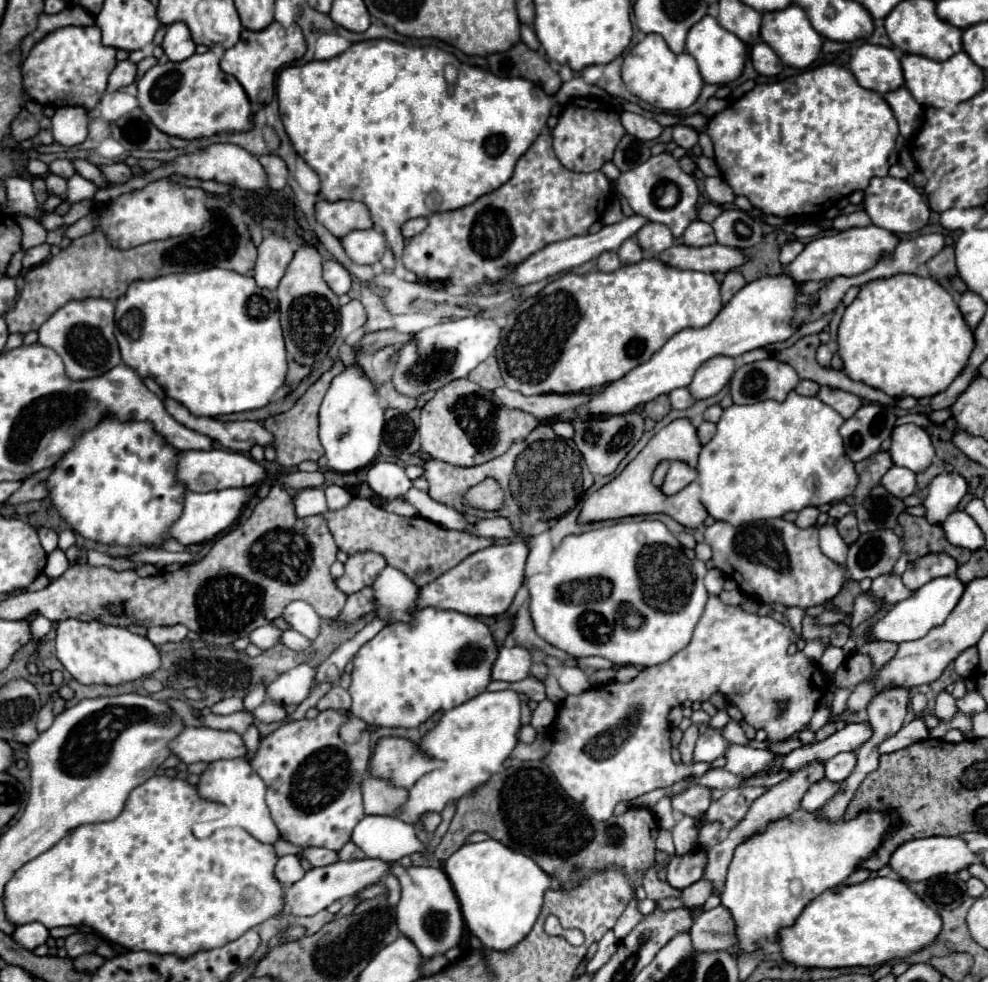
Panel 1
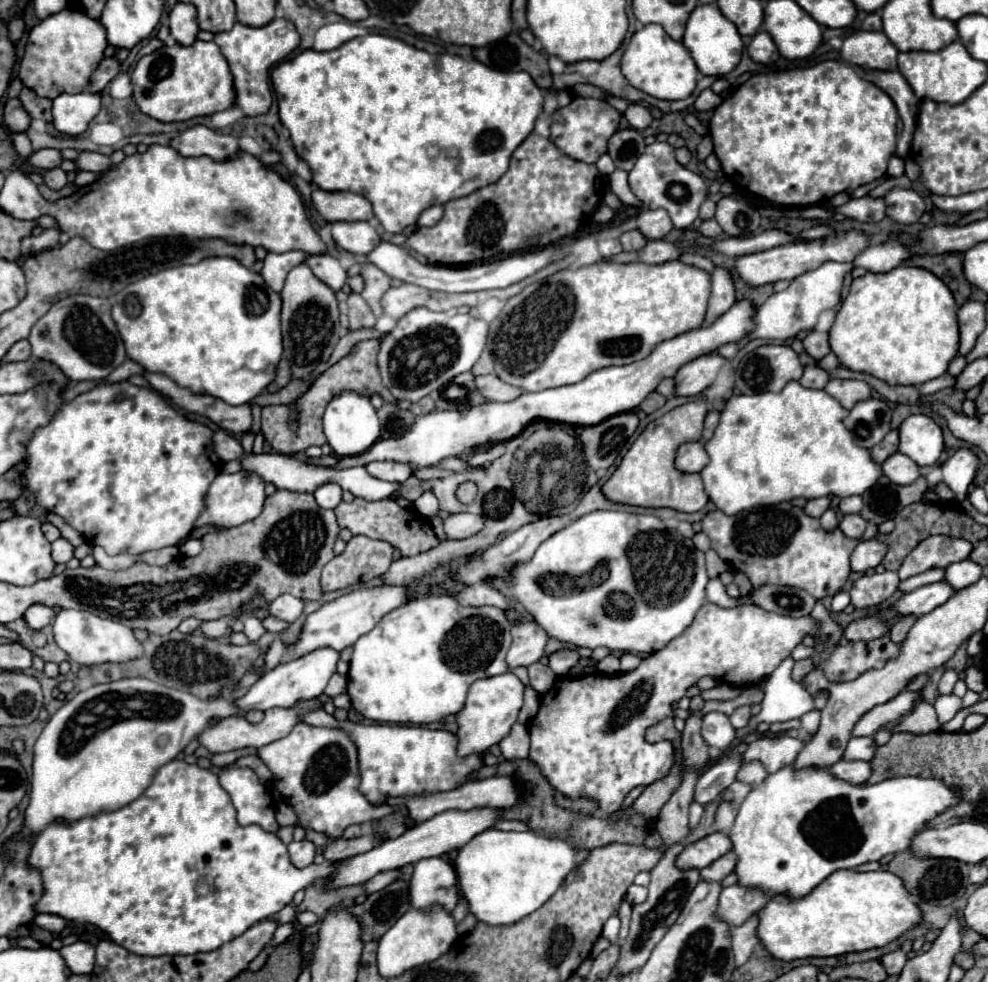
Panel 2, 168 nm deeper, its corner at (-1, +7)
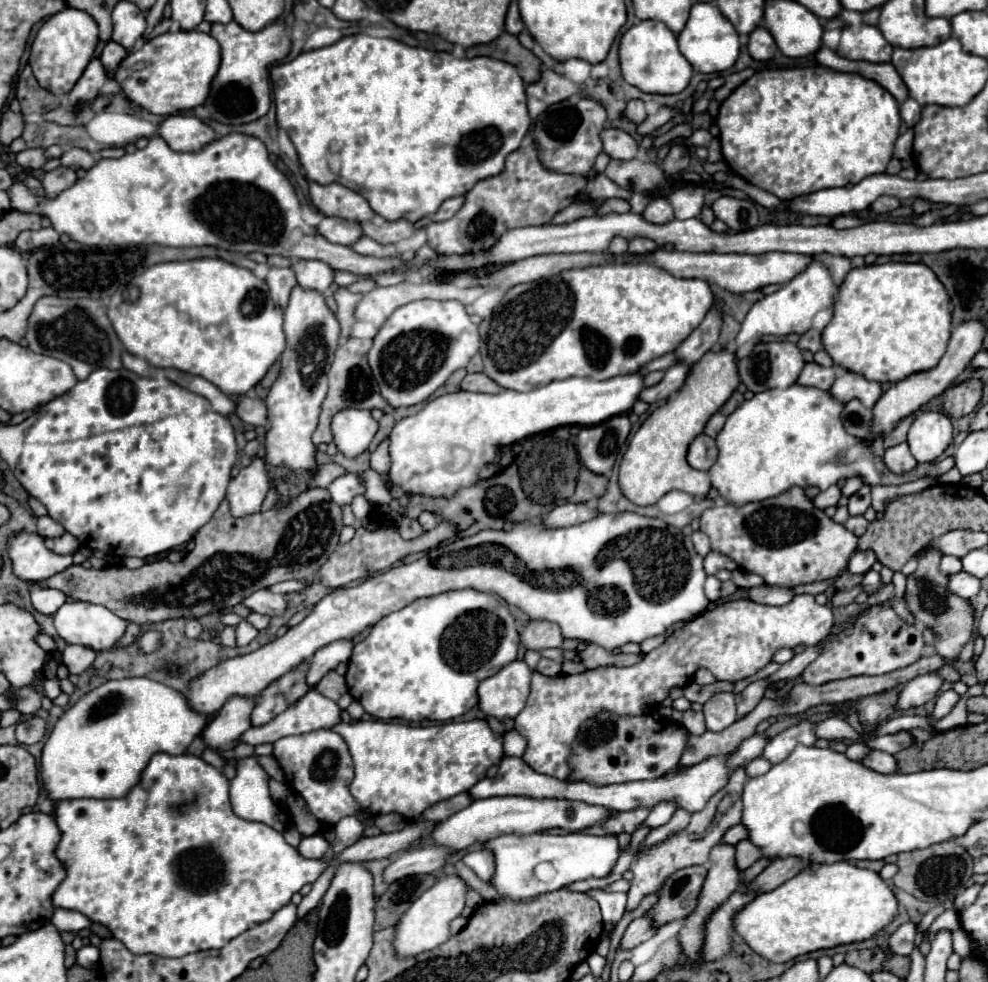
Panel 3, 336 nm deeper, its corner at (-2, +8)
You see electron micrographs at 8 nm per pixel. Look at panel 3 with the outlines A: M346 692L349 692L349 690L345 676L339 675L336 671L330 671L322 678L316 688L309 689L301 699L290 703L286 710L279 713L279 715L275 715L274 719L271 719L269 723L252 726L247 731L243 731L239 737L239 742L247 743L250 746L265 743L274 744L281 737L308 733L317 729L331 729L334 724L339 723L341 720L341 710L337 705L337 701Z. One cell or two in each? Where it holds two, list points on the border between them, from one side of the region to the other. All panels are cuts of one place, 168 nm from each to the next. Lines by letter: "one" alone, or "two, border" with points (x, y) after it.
A: two, border (314, 688), (327, 698), (336, 701)

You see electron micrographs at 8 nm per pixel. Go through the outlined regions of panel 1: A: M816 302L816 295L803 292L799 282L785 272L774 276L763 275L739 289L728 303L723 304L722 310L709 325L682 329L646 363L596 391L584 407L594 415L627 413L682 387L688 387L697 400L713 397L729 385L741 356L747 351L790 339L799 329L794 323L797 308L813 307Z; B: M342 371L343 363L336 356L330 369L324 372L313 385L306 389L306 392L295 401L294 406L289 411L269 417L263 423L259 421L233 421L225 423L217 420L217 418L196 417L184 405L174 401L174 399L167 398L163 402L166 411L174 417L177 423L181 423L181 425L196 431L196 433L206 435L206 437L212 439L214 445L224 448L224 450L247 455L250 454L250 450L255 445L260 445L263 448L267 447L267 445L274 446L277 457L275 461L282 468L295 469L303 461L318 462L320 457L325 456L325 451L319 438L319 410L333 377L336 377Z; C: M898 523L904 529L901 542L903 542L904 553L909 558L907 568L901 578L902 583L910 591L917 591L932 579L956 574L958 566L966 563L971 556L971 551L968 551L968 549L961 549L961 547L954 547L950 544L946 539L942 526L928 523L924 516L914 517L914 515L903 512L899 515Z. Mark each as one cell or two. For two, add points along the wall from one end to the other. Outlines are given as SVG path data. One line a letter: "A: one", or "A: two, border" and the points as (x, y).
A: two, border (736, 360), (731, 356), (723, 354), (708, 358), (695, 371), (688, 386)
B: two, border (263, 423), (262, 425), (273, 438), (274, 446)
C: two, border (909, 561), (929, 552), (943, 552), (949, 555), (958, 565)

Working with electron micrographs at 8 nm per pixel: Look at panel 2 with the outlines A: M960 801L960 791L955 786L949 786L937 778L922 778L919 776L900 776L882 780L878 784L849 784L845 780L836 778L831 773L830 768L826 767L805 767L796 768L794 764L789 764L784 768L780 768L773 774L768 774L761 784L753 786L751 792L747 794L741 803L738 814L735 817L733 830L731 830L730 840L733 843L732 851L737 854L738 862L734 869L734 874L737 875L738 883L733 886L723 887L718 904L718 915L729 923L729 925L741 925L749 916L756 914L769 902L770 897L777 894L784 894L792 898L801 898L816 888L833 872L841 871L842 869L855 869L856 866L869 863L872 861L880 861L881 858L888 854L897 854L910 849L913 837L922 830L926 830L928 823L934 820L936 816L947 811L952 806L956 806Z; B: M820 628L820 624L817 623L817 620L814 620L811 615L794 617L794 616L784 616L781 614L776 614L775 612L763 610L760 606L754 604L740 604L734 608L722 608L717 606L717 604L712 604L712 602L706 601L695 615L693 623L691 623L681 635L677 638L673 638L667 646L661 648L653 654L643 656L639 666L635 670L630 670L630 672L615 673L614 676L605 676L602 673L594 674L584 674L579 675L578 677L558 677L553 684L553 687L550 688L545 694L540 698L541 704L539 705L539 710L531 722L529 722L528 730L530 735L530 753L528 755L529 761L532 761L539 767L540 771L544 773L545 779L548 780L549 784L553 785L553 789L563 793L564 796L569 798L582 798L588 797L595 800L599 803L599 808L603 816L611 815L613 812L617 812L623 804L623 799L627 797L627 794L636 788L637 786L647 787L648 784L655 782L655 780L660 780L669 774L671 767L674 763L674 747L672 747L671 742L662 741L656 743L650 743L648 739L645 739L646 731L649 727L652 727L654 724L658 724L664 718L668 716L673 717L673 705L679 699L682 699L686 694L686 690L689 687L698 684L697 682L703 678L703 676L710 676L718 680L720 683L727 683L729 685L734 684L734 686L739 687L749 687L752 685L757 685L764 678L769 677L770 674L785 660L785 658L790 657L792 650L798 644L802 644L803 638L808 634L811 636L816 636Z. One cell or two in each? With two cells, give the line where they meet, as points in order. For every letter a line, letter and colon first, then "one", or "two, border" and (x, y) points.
A: two, border (738, 883), (746, 887), (758, 887), (770, 896)
B: one

